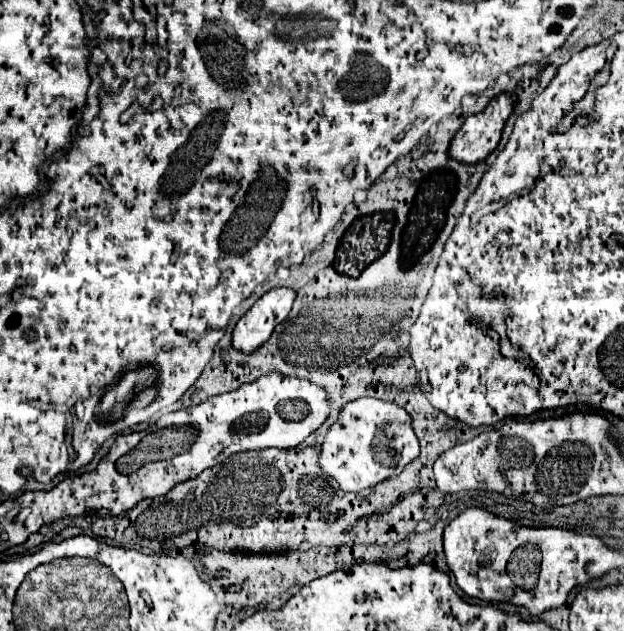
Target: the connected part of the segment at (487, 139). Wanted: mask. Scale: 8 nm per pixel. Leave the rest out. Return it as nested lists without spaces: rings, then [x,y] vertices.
[[[503,92],[489,102],[487,110],[469,116],[451,142],[451,158],[467,164],[485,160],[497,148],[505,120],[511,116],[515,104],[513,94]]]

